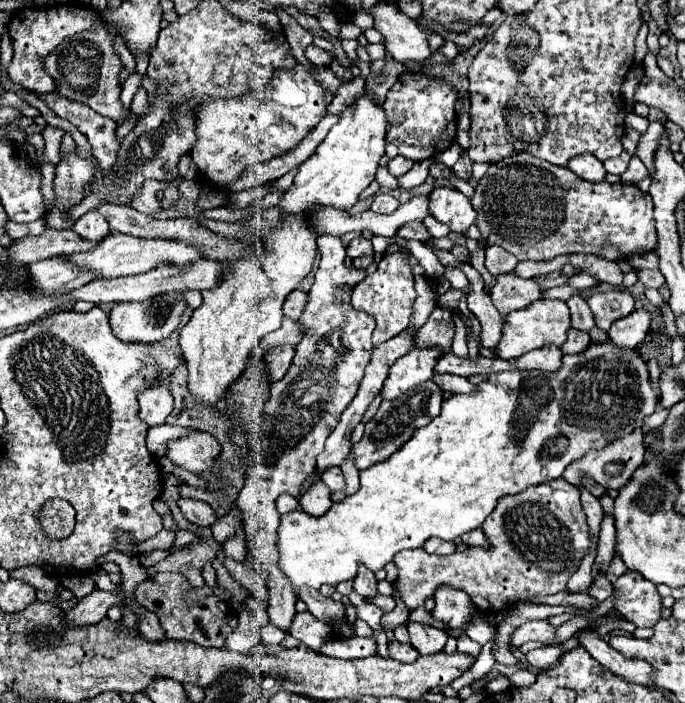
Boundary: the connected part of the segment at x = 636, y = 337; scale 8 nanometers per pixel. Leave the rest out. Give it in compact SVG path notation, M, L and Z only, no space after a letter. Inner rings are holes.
M640 309L640 311L630 313L628 317L618 319L610 327L608 335L610 335L612 343L616 343L616 347L632 349L646 337L648 331L650 331L650 313Z

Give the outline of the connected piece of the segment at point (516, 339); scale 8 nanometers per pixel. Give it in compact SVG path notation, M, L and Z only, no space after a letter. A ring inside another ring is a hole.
M538 299L530 307L522 311L512 311L504 317L504 329L502 329L502 341L496 347L496 353L500 359L516 359L532 349L540 349L544 345L556 345L562 347L564 339L568 335L568 329L572 329L570 321L570 311L564 301L548 301L548 299Z

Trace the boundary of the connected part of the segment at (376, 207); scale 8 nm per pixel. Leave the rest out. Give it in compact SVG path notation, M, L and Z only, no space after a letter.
M378 193L376 197L374 197L374 203L372 203L372 211L376 211L376 213L392 213L392 211L396 211L396 207L398 207L400 203L398 203L398 199L394 197L394 195L390 195L390 193Z

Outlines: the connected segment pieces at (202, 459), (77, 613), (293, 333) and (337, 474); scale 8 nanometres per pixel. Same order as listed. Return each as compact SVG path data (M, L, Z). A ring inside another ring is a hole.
M192 431L186 437L170 441L166 457L174 465L198 475L198 473L208 473L212 469L220 451L222 447L216 437L212 437L210 433Z
M94 589L90 595L80 599L80 603L74 609L64 613L66 623L72 627L86 627L100 623L106 617L106 611L112 605L116 605L120 599L124 599L124 595L114 595L110 591Z
M282 319L282 325L280 329L268 333L262 341L260 341L260 349L266 351L266 349L272 349L272 347L278 347L278 345L296 345L298 341L302 339L302 329L298 325L298 321L292 321L292 319Z
M328 467L328 469L322 473L322 481L324 481L334 493L344 489L344 475L342 475L342 469L340 469L340 467Z

